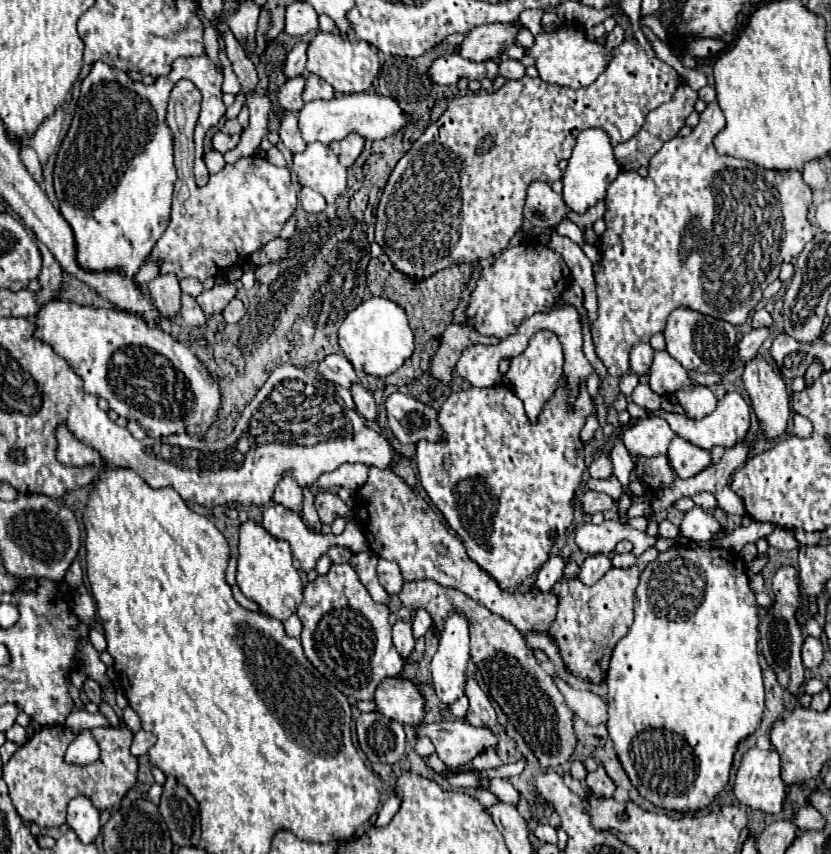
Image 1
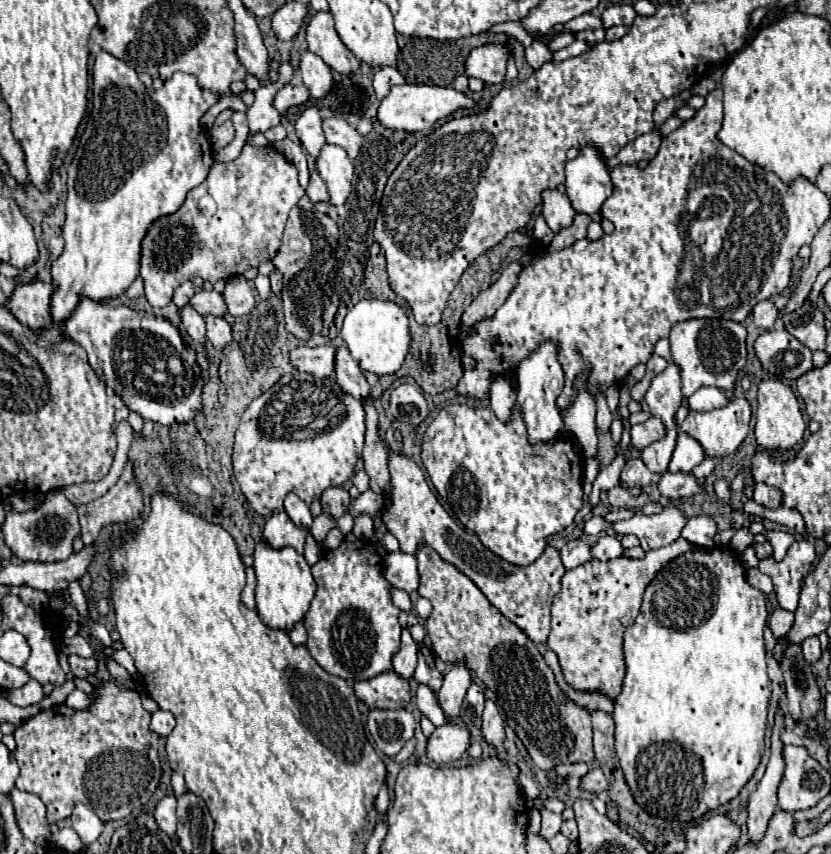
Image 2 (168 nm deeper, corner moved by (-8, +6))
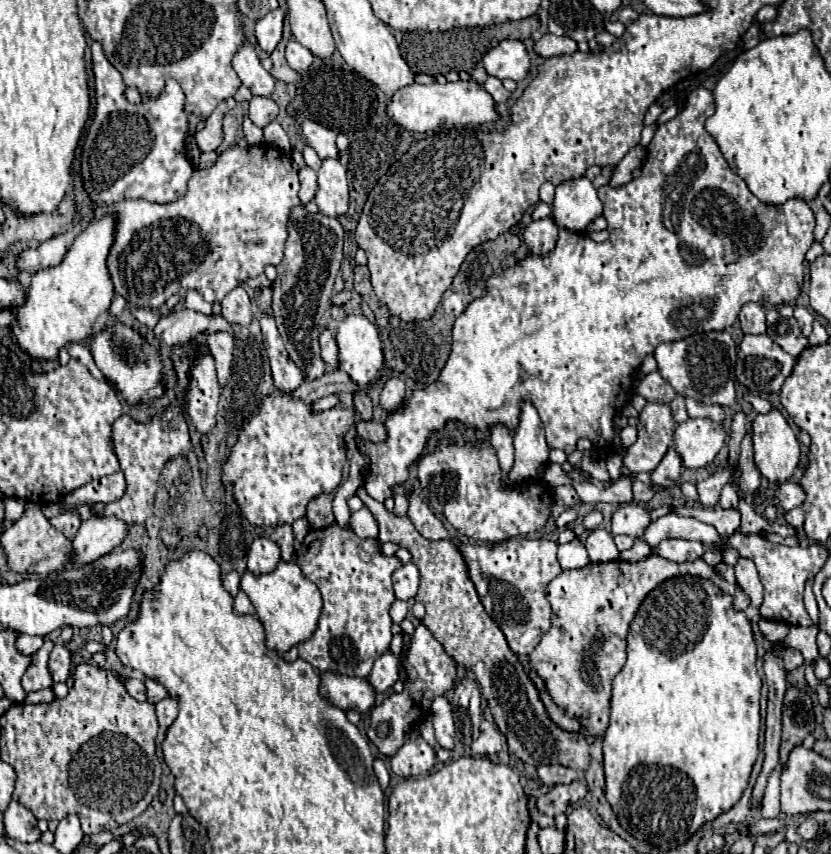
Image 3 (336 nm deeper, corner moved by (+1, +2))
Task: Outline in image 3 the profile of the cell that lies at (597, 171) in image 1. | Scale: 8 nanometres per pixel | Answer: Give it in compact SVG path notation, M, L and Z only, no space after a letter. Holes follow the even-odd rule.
M588 178L562 182L556 188L552 218L558 228L584 234L594 218L602 214L602 202Z

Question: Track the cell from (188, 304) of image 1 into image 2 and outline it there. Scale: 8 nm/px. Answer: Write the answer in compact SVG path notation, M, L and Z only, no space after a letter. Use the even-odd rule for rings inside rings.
M207 314L205 316L205 326L207 326L207 340L217 348L223 350L231 342L231 326L225 318Z

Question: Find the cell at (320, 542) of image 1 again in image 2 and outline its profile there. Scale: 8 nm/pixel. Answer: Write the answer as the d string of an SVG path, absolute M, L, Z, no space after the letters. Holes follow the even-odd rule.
M275 512L263 530L263 538L273 544L273 548L283 548L283 546L293 546L299 554L303 554L305 540L311 534L309 528L297 526L289 520L285 512Z

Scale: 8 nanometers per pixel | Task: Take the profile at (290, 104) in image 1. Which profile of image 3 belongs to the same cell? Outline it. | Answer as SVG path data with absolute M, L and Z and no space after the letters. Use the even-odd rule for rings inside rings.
M256 96L250 100L248 106L248 118L258 126L264 128L266 124L270 124L272 120L276 120L278 116L278 106L272 98L264 98L264 96Z

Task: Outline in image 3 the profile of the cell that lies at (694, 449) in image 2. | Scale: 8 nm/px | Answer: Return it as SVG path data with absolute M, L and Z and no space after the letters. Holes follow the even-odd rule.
M670 448L666 452L666 456L662 458L662 462L654 468L654 472L650 474L650 478L652 478L654 486L666 490L666 488L670 488L670 486L674 486L678 482L680 472L682 472L682 460L676 454L676 450Z

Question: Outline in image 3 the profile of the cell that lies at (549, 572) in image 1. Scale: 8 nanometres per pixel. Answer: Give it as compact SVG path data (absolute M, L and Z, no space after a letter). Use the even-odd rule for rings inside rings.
M576 538L576 540L568 542L568 544L560 544L560 546L558 546L558 562L560 562L562 570L584 568L584 566L590 562L584 542L580 542L580 540Z

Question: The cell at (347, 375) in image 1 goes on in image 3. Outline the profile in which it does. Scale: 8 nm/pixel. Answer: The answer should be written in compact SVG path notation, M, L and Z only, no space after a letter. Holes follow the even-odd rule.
M262 314L260 326L262 326L262 338L264 338L262 342L264 342L264 348L266 348L270 366L272 366L274 386L280 392L290 392L290 390L298 388L304 380L304 374L300 372L300 368L296 368L296 364L292 364L292 360L290 360L290 356L282 344L280 332L274 324L274 318Z

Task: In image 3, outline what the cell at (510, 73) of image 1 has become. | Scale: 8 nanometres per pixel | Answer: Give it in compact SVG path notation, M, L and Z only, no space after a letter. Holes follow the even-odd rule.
M544 34L534 46L534 52L544 58L574 54L576 50L578 50L578 44L570 36L554 36L554 34Z

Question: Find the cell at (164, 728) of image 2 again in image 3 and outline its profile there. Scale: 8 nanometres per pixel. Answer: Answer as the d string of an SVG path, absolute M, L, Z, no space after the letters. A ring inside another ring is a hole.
M166 696L164 700L156 702L156 712L158 712L158 722L160 726L170 726L176 720L178 714L178 700L172 696Z

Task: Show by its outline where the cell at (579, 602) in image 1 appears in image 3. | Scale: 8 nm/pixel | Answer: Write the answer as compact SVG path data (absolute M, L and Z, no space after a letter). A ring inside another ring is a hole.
M648 556L634 564L614 560L588 564L578 570L564 570L548 584L546 596L552 604L552 626L532 650L528 662L544 680L552 700L566 712L566 716L580 722L586 738L602 738L608 728L610 686L626 662L626 634L642 604L640 600L664 580L686 574L714 582L722 594L732 596L736 610L748 608L748 596L744 596L736 584L722 580L704 560L684 564L660 560L660 556Z

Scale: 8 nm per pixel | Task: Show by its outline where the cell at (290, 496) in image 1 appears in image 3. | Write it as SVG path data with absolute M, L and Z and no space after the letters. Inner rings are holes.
M282 524L278 526L272 536L270 536L272 542L276 542L280 546L280 552L282 552L282 560L284 562L290 562L292 554L294 554L294 536L292 536L292 526L290 524Z

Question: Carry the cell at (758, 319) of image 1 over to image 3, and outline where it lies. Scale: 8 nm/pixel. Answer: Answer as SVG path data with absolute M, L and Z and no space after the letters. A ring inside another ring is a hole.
M744 304L738 320L744 334L766 334L766 312L760 304Z

